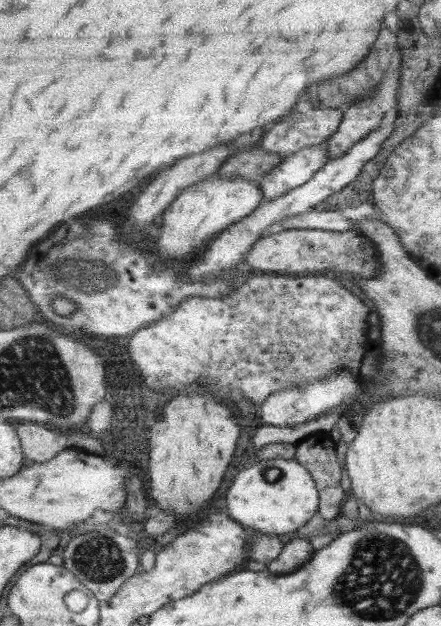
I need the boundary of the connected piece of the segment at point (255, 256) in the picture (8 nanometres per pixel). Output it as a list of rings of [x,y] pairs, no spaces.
[[[356,227],[344,232],[314,229],[282,229],[270,231],[256,239],[246,253],[248,266],[262,272],[282,272],[282,274],[316,274],[317,270],[352,274],[360,278],[372,278],[379,273],[379,262],[375,244],[363,237]]]

